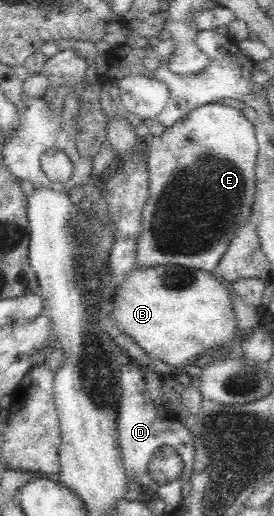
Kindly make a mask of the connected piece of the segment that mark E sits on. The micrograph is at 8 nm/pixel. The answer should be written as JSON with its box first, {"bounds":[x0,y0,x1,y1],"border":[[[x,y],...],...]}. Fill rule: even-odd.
{"bounds":[136,103,258,273],"border":[[[223,103],[204,104],[199,108],[190,110],[184,117],[181,117],[173,126],[166,128],[160,136],[154,136],[144,144],[147,152],[149,190],[146,204],[142,211],[141,230],[136,236],[138,243],[137,265],[153,266],[158,264],[182,265],[187,268],[213,273],[225,251],[231,245],[237,232],[250,220],[252,207],[257,198],[257,188],[255,179],[256,163],[258,159],[258,142],[254,124],[251,123],[243,113],[237,108]]]}

